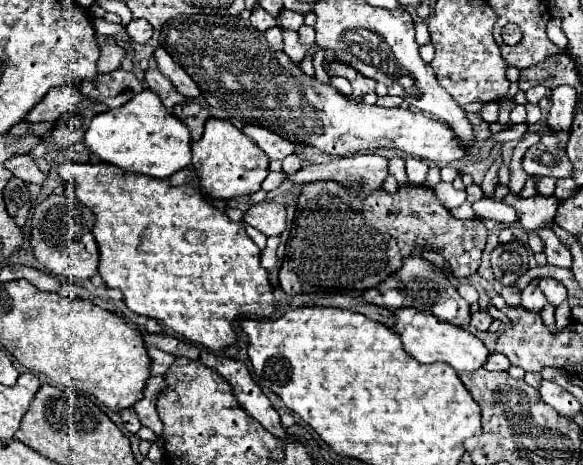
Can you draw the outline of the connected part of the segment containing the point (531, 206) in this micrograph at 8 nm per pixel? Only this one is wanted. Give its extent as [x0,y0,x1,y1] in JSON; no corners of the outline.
[503,192,557,232]

